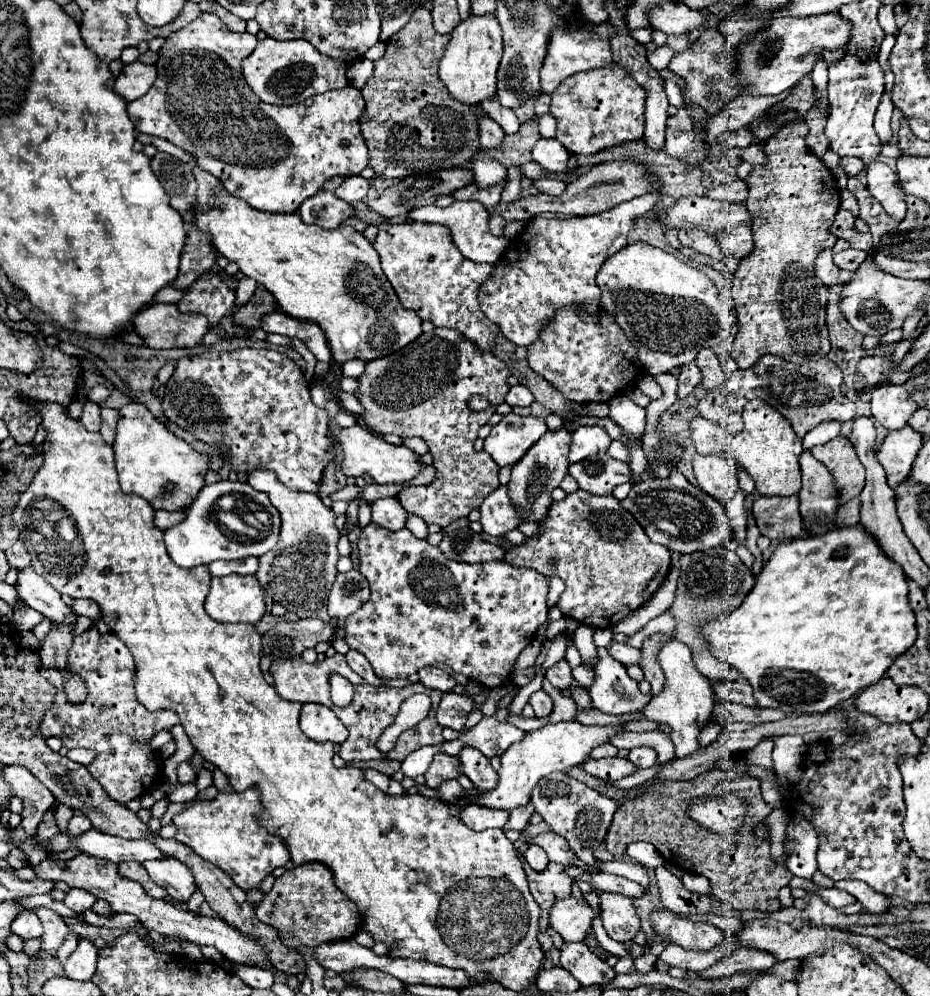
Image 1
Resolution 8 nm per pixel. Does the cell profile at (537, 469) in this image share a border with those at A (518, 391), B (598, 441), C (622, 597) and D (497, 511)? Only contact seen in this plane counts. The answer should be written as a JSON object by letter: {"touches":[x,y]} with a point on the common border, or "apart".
{"A":"apart","B":{"touches":[569,448]},"C":{"touches":[547,512]},"D":{"touches":[513,505]}}

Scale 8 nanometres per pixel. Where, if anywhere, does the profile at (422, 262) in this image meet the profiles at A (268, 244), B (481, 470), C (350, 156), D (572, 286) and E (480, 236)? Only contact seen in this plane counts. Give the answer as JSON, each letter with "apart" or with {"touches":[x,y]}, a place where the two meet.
{"A":{"touches":[392,286]},"B":{"touches":[465,337]},"C":"apart","D":{"touches":[480,305]},"E":{"touches":[459,250]}}

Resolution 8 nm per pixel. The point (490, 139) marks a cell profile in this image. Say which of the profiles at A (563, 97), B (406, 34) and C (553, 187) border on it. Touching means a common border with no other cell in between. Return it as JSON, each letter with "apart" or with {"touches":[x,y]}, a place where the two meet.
{"A":"apart","B":{"touches":[479,130]},"C":"apart"}

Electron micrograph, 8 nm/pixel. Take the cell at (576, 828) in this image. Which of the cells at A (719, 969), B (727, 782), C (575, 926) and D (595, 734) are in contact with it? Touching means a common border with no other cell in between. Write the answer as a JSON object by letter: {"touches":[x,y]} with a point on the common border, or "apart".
{"A":"apart","B":{"touches":[600,792]},"C":"apart","D":{"touches":[545,776]}}

